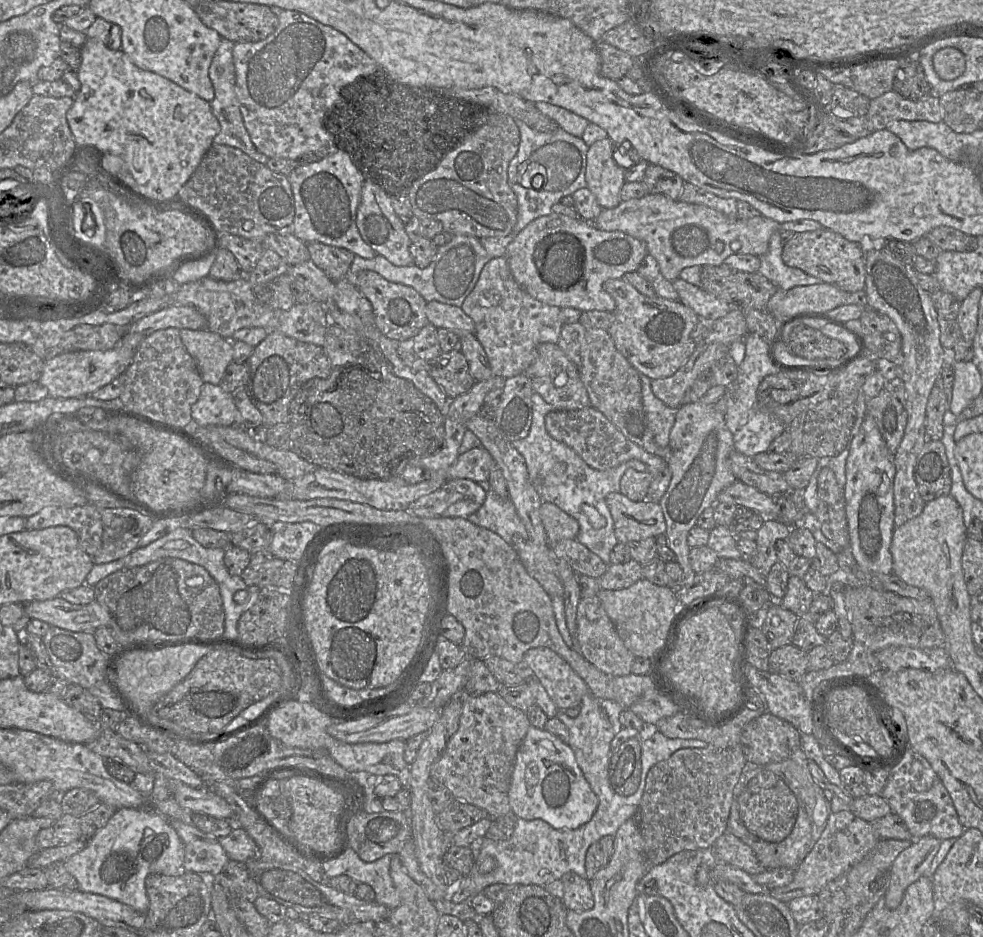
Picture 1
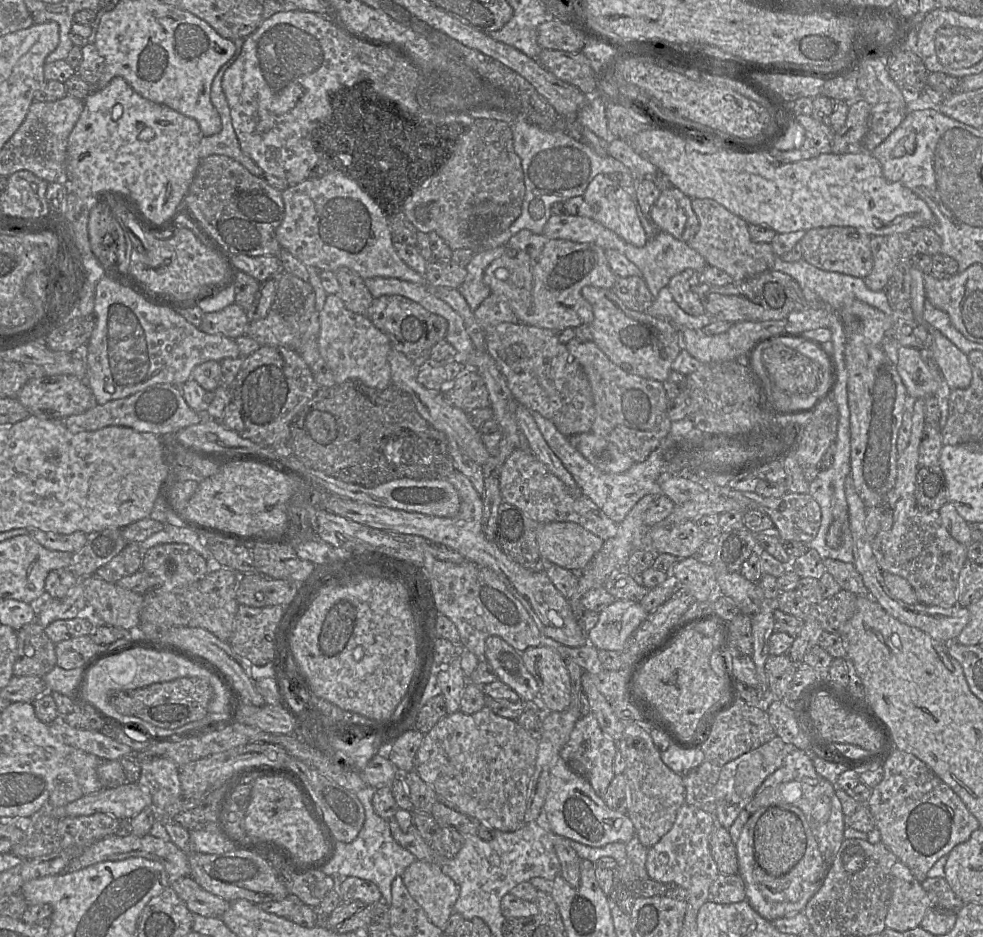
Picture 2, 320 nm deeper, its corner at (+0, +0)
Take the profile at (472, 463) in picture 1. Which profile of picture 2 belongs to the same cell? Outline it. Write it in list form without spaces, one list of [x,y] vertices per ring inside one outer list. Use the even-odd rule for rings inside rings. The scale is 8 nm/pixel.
[[[516,448],[499,470],[502,500],[522,510],[538,523],[573,522],[581,525],[603,541],[616,536],[619,523],[611,520],[583,493],[574,496],[564,483],[553,475],[529,450]]]

